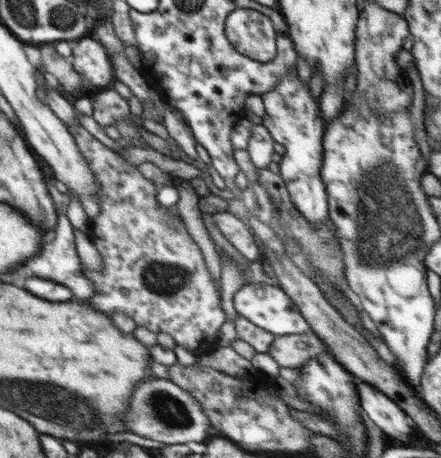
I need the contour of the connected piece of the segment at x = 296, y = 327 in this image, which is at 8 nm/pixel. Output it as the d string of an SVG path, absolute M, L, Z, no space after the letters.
M256 282L245 284L235 293L234 302L238 315L245 317L259 328L273 333L276 337L312 332L306 318L280 286Z

